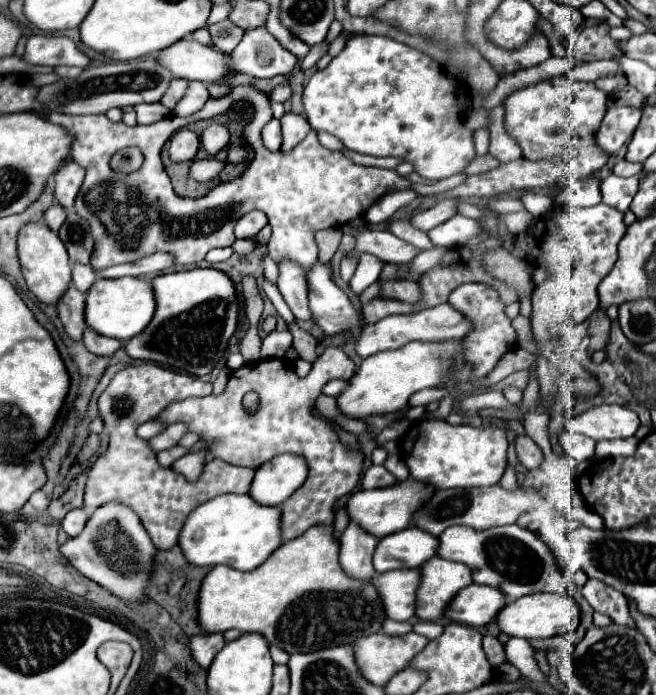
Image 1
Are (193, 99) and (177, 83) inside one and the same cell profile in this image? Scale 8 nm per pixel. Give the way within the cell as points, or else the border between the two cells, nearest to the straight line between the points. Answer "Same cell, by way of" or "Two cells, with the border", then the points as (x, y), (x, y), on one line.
Two cells, with the border (171, 111), (177, 106), (177, 103), (184, 97), (189, 81)

